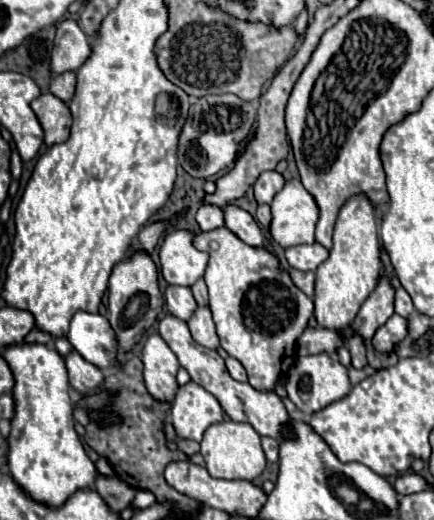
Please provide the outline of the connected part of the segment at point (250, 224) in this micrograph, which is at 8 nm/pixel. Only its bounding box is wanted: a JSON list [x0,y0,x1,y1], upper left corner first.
[222,205,266,247]

